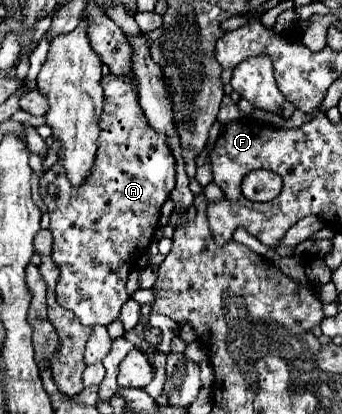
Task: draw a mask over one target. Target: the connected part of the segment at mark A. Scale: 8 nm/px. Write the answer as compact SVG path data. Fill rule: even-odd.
M133 73L125 75L107 75L103 77L105 89L105 107L99 121L99 149L93 173L87 183L81 187L69 185L65 177L65 169L55 163L41 179L39 195L47 205L47 213L51 217L51 233L53 233L53 261L57 263L61 277L57 283L57 303L75 313L75 317L83 325L109 325L119 317L121 305L129 299L125 291L127 275L137 265L137 261L147 253L153 243L155 229L159 225L161 207L169 199L175 187L175 157L165 141L165 133L149 129L149 121L139 105L139 97L133 85ZM55 183L59 187L57 197L47 195L47 185Z

